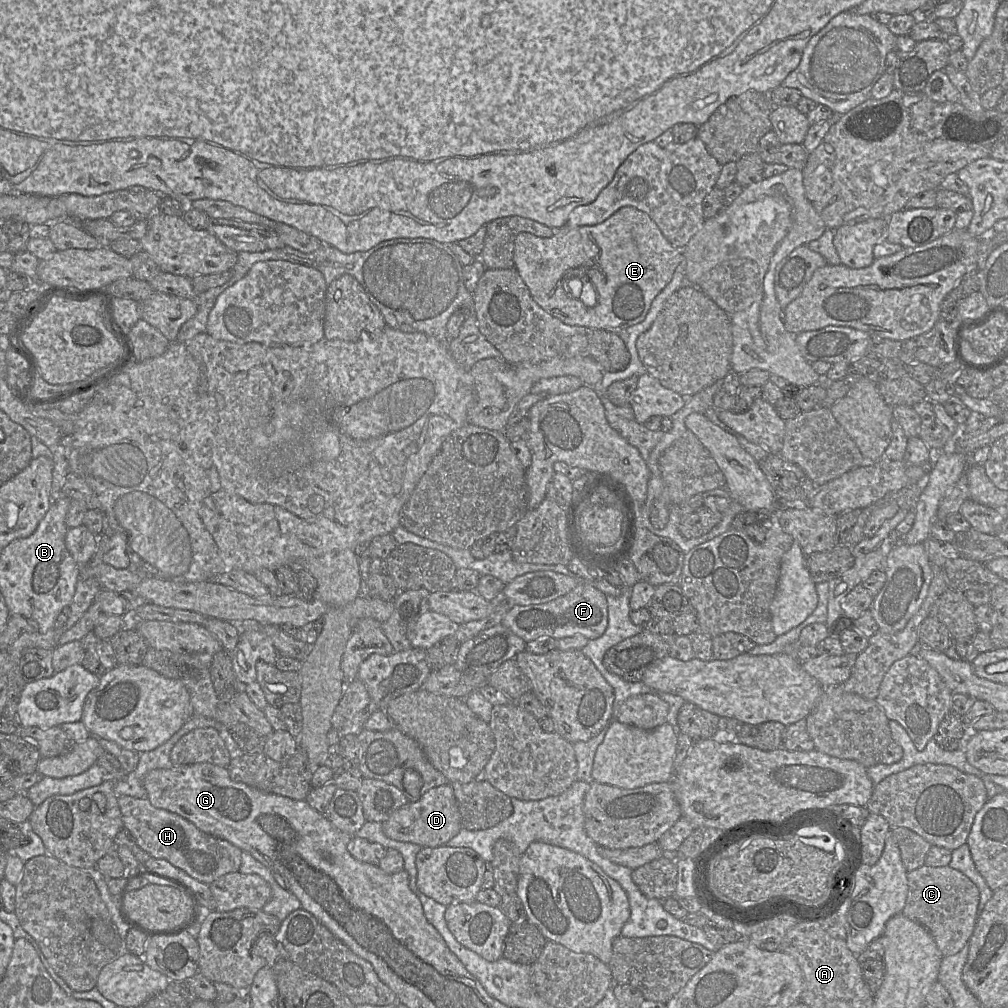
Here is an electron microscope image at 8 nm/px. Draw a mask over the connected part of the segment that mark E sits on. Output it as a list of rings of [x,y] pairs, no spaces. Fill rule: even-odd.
[[[625,206],[600,224],[579,227],[565,225],[551,237],[521,232],[515,238],[513,259],[514,267],[532,298],[547,313],[568,325],[617,333],[645,319],[654,298],[672,280],[683,260],[682,250],[670,244],[647,213]],[[589,287],[593,287],[597,294],[592,306],[583,302],[584,297],[588,297]]]

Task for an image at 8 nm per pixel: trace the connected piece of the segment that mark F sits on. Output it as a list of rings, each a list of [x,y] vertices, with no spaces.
[[[581,582],[569,593],[547,603],[511,606],[501,624],[526,643],[541,637],[552,637],[558,640],[577,634],[593,640],[601,637],[607,628],[606,595],[590,583]]]

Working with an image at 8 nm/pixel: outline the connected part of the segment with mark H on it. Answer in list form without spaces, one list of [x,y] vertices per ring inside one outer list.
[[[119,796],[117,799],[124,828],[134,836],[137,846],[152,858],[164,859],[208,885],[228,873],[239,871],[242,850],[229,841],[199,830],[178,814],[155,808],[148,799],[131,796]]]

